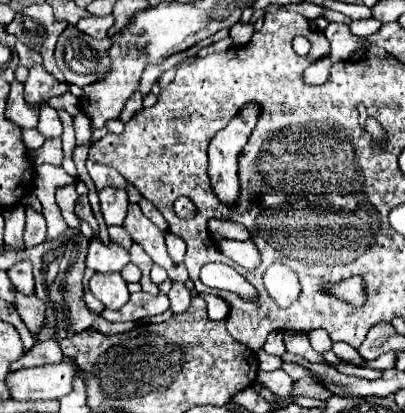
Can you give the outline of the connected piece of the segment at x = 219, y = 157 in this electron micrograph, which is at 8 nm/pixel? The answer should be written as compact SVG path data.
M257 102L245 104L237 112L237 116L229 122L229 126L225 130L217 132L217 136L209 144L209 178L211 178L213 190L217 192L217 196L221 196L221 200L225 200L227 204L233 204L233 200L237 200L237 158L239 158L245 142L249 140L259 114L261 114L261 106Z

